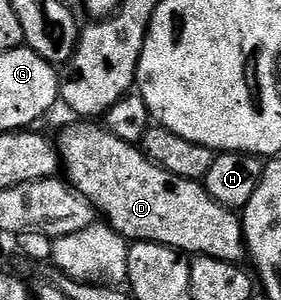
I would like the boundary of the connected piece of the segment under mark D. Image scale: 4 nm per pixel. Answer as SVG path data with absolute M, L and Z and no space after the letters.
M76 120L60 134L58 157L63 177L69 186L86 196L97 215L106 217L107 225L132 242L157 242L180 251L185 256L205 254L218 260L243 263L246 258L244 223L233 211L218 204L198 182L174 176L144 155L139 145L118 140L103 125L92 120Z

